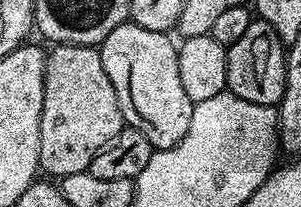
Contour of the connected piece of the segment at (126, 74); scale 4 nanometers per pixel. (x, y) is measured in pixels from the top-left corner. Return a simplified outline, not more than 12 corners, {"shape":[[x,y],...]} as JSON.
{"shape":[[127,20],[100,43],[123,123],[178,146],[194,103],[169,33]]}

